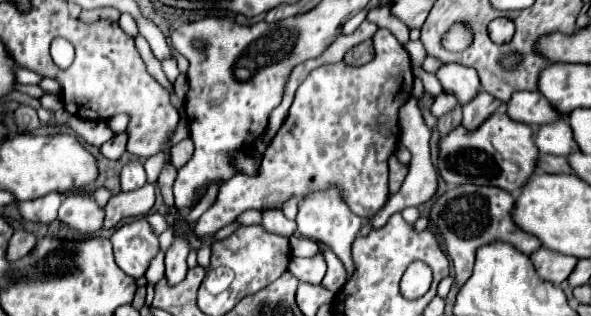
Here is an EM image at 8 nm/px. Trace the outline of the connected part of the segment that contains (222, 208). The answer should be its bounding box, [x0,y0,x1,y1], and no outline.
[194,29,412,237]

